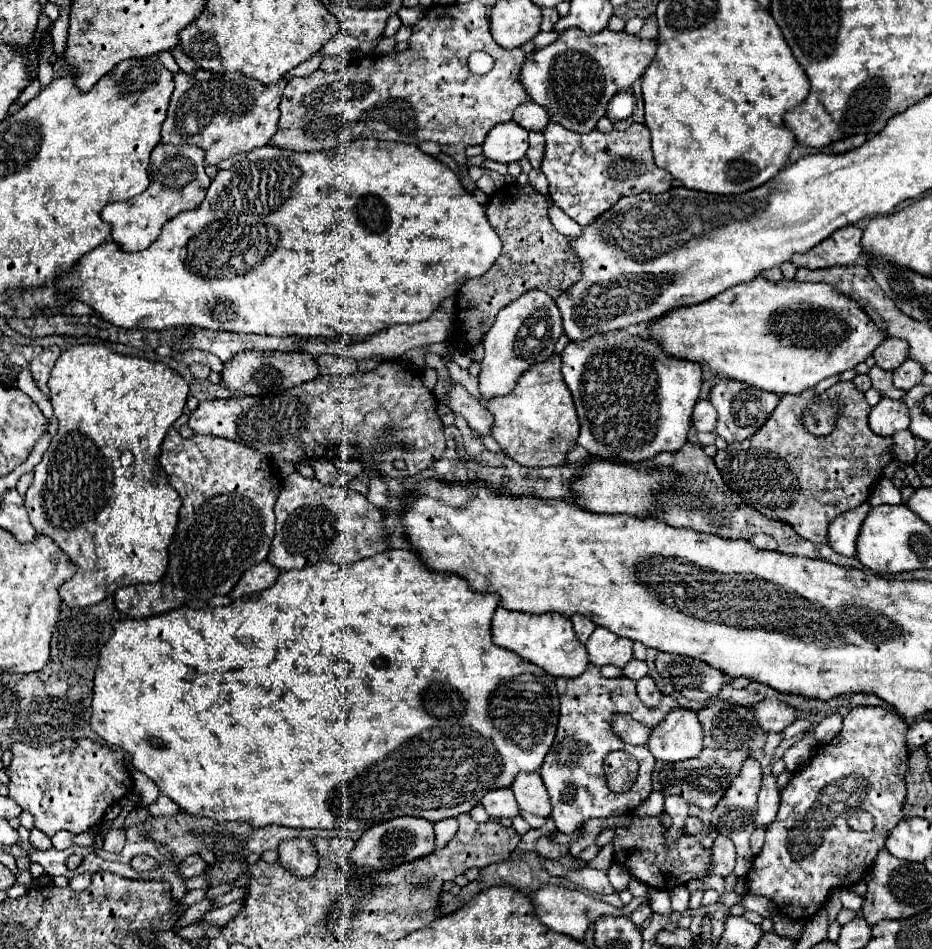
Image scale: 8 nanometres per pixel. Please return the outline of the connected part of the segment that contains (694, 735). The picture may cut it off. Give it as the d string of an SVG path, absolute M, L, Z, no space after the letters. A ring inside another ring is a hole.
M675 706L655 728L647 748L655 760L677 762L699 756L703 750L703 726L693 710Z

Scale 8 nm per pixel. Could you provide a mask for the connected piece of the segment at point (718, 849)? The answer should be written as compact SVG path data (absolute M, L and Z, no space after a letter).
M717 836L713 844L713 870L711 874L719 874L723 878L733 874L735 868L735 846L725 836Z

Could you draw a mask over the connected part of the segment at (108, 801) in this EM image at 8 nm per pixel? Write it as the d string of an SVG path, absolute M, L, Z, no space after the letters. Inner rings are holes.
M61 740L49 748L11 746L13 760L7 768L9 798L31 812L35 826L53 838L59 830L73 834L97 828L109 806L133 792L133 780L125 768L123 752L91 740Z

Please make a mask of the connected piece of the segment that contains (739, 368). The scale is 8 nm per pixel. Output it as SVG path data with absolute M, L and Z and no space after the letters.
M757 276L751 282L723 290L703 304L677 308L667 316L661 316L651 324L651 338L661 344L663 352L669 356L707 362L715 374L723 374L725 378L753 384L775 394L799 394L829 376L837 376L865 362L865 358L887 338L887 332L881 330L855 300L829 284L797 280L771 282Z

